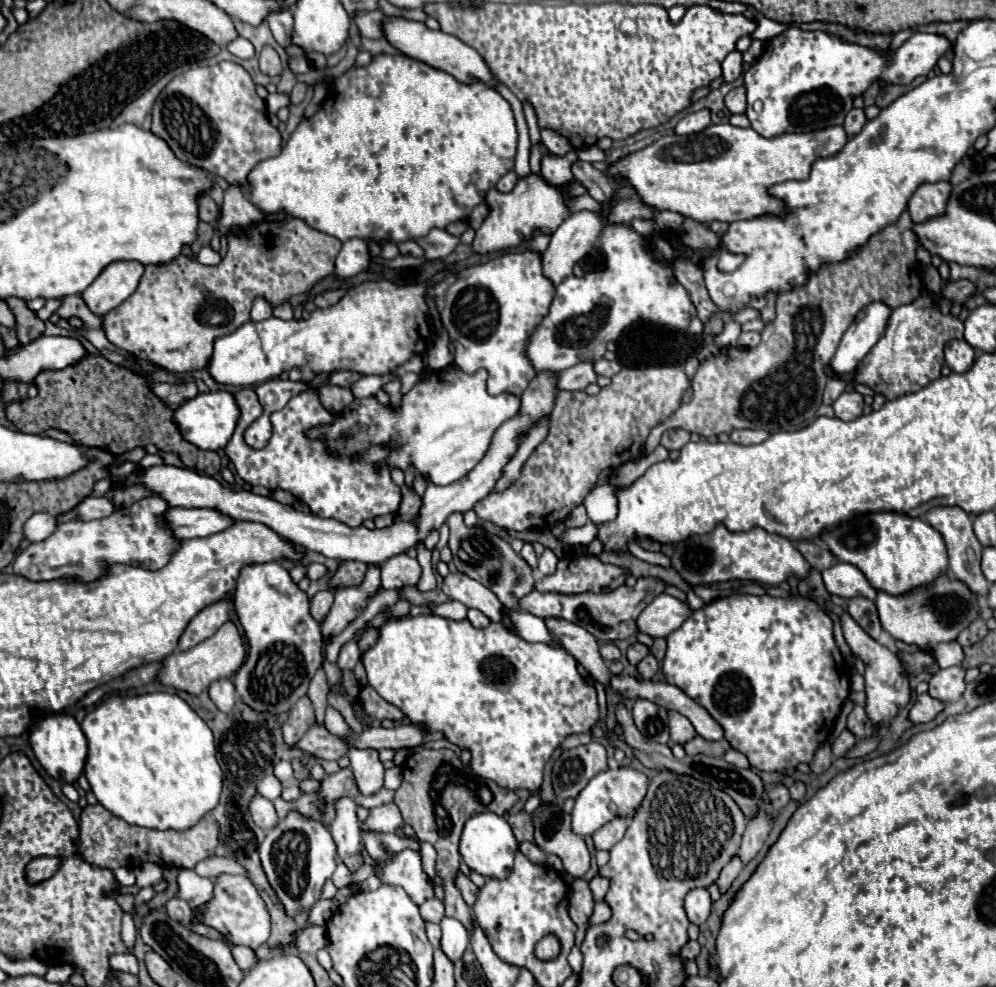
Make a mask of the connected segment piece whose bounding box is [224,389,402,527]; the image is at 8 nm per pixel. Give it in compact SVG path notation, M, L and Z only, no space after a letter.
M240 389L234 397L240 409L240 417L232 439L224 447L224 453L234 463L236 473L246 483L262 485L270 491L290 491L298 501L306 503L314 515L342 521L348 527L360 527L366 519L398 513L398 505L402 499L400 487L392 481L390 473L378 473L372 467L386 463L386 445L368 445L364 451L356 453L354 457L348 457L340 453L328 453L326 443L322 439L312 439L306 435L308 429L316 425L330 425L336 419L334 413L322 407L316 391L302 391L294 395L284 409L270 413L272 437L262 449L252 449L244 441L244 431L248 429L248 425L264 413L256 391Z

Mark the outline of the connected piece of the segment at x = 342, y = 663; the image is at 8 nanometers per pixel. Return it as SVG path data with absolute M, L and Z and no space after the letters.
M365 629L356 633L355 638L343 645L340 650L337 664L340 670L353 670L360 659L360 650L358 647L358 639L364 633Z

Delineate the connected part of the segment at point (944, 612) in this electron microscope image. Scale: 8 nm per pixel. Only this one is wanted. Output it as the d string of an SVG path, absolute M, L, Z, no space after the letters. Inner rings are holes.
M940 575L932 583L920 585L902 595L878 591L876 607L882 627L894 639L904 641L906 645L916 645L920 649L932 649L938 643L956 641L960 631L980 619L980 605L976 593L972 593L968 585L964 585L964 581L956 581L950 575Z

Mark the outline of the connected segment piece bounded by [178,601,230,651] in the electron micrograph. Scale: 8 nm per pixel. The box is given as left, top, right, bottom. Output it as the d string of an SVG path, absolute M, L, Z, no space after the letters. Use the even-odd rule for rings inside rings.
M218 601L202 609L186 627L186 631L180 637L178 651L186 651L202 643L204 639L212 637L220 625L224 625L230 619L230 605L228 601Z

